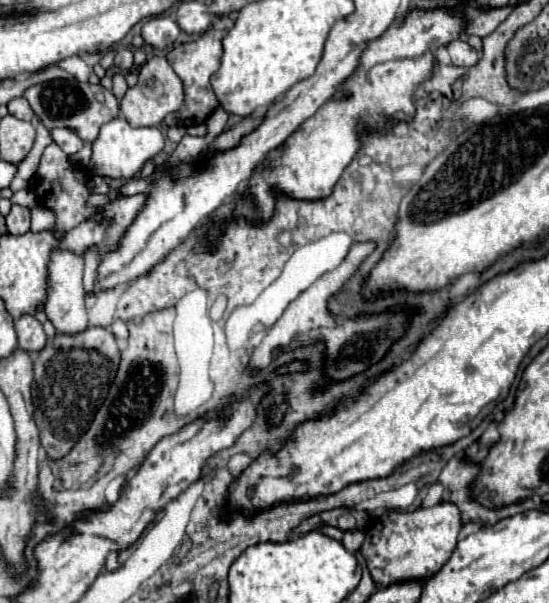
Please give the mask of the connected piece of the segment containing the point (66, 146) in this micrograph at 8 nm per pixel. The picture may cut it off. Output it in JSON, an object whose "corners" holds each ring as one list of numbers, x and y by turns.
{"corners":[[51,129,51,135,53,135,53,141,67,155,73,155,73,153,77,153,83,147,83,141,79,139,79,135,75,131,71,131,71,129]]}

